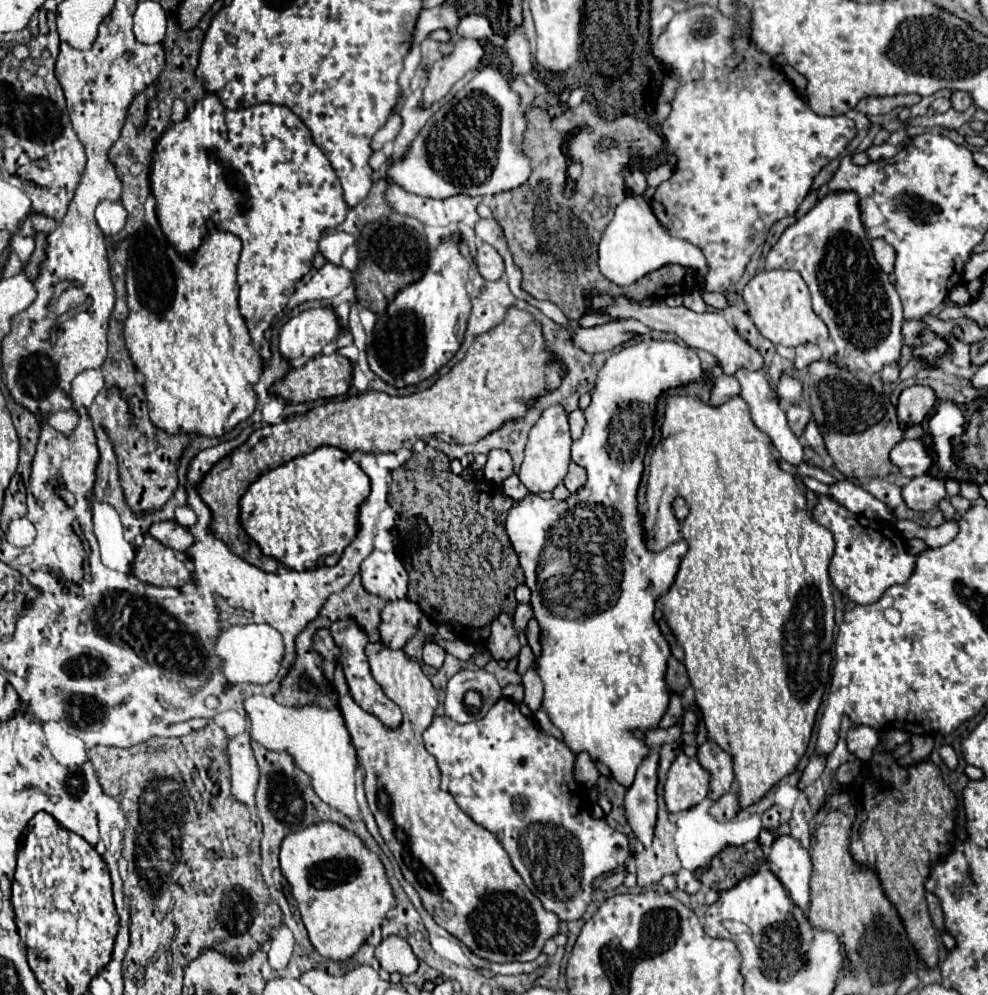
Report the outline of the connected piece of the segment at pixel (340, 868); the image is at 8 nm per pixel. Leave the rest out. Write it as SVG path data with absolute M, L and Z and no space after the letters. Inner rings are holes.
M323 821L287 835L281 843L279 859L281 871L297 899L309 939L327 959L349 959L371 931L381 925L387 911L395 907L395 897L379 857L371 853L357 835L337 823Z

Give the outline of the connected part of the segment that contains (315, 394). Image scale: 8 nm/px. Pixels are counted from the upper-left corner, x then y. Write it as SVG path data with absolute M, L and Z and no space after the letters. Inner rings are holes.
M317 355L311 361L307 361L299 369L291 369L283 379L275 381L273 387L269 389L271 395L277 395L289 403L307 403L307 401L317 401L317 399L331 399L331 397L341 397L349 391L351 385L351 369L353 365L337 355Z

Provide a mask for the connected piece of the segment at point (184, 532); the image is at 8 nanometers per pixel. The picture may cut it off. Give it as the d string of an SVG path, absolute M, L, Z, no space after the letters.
M159 521L159 523L153 523L149 527L149 535L155 537L165 547L171 547L171 549L181 551L181 553L185 553L187 547L191 547L193 541L195 541L193 535L189 533L189 529L177 525L175 521Z

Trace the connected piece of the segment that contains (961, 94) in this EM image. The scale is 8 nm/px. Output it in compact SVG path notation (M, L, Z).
M953 91L951 95L951 105L955 111L965 111L971 107L971 95L965 91Z

